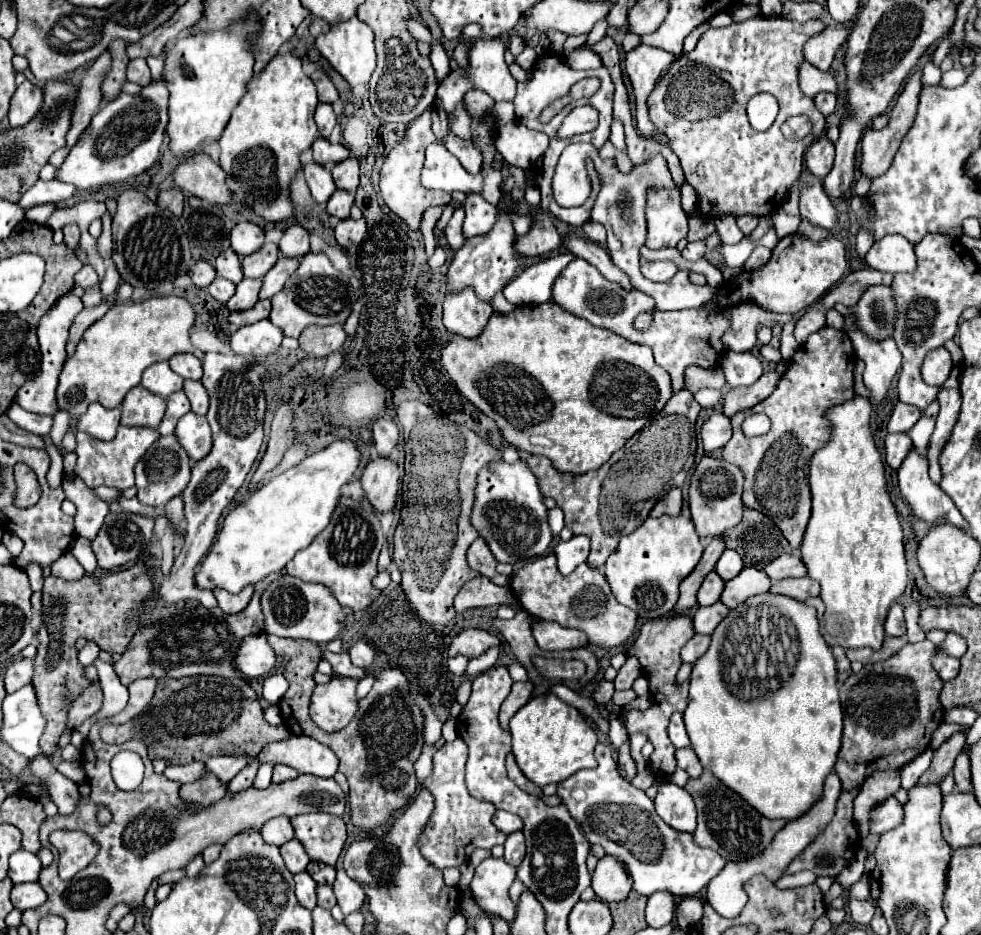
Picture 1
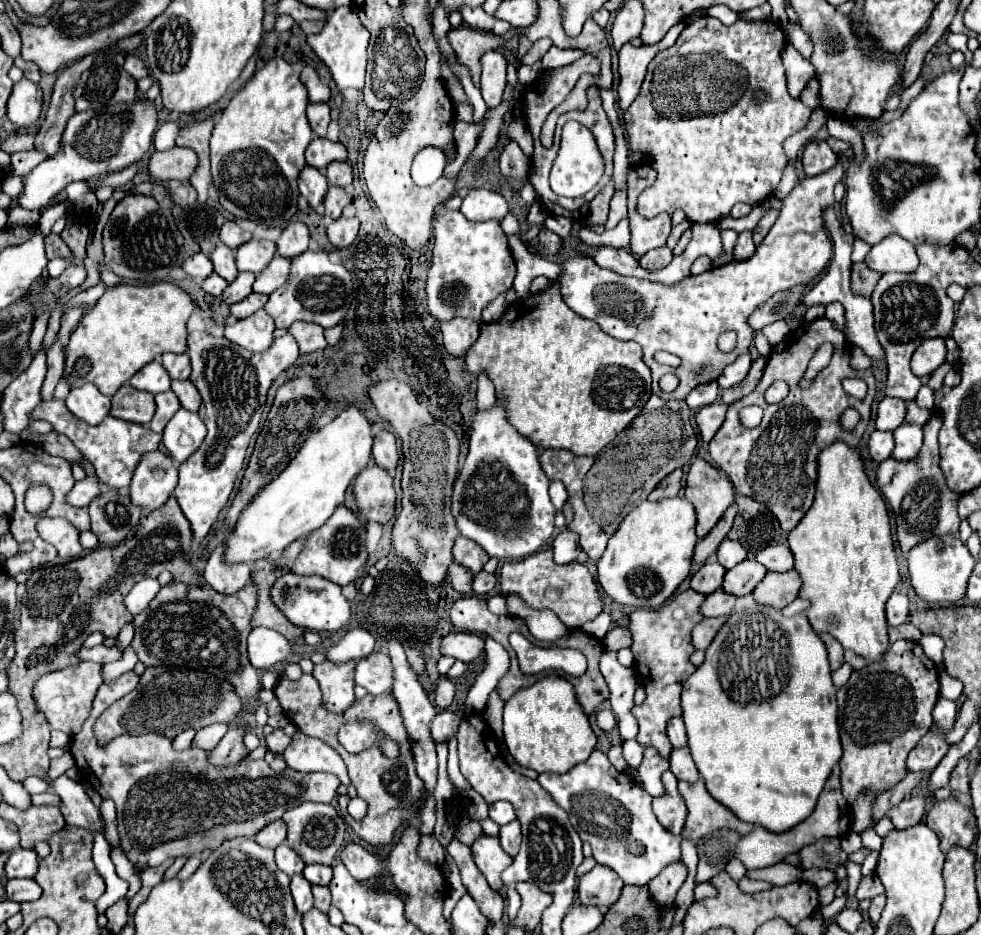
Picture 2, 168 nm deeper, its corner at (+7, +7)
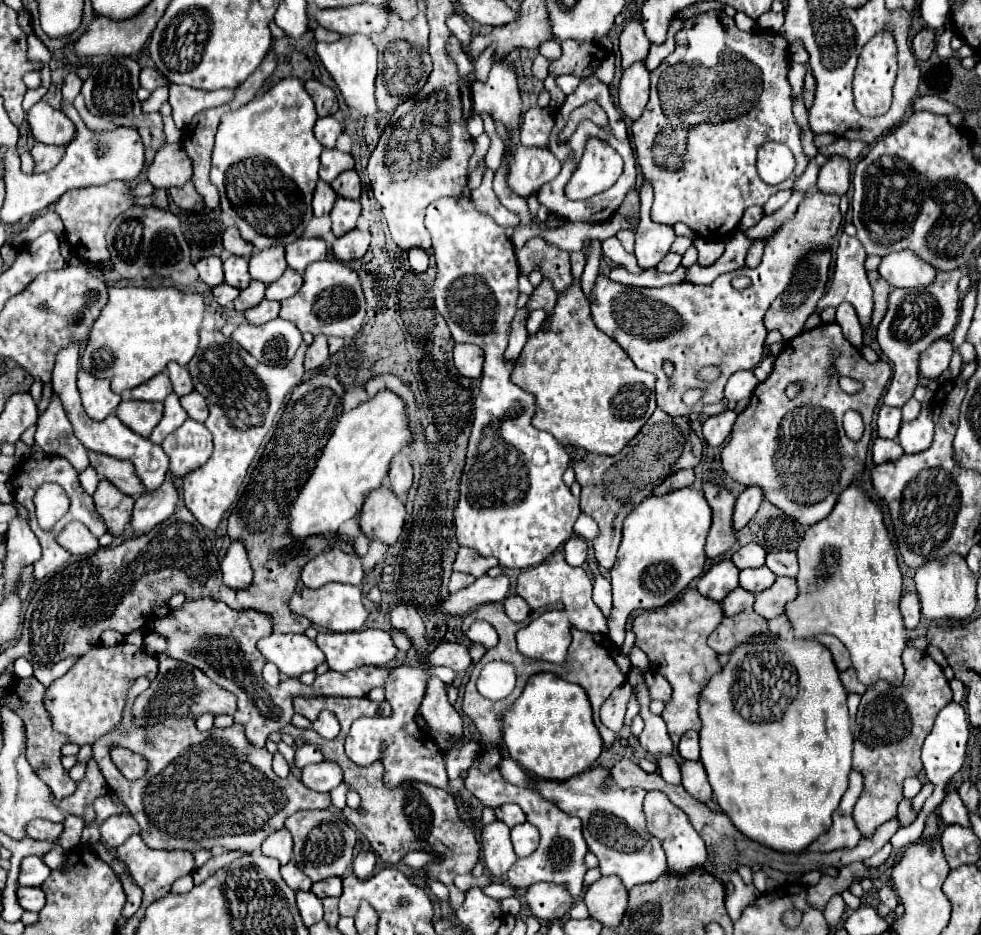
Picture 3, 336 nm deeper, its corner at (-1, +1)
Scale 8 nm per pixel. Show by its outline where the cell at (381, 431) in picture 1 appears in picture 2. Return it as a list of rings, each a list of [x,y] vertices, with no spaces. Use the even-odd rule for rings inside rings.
[[[381,431],[375,435],[375,443],[373,443],[373,459],[375,463],[393,473],[397,463],[399,463],[399,451],[395,445],[395,437],[389,431]]]

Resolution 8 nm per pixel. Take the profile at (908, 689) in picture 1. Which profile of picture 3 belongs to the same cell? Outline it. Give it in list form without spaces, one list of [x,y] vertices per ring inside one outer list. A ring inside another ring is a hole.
[[[903,651],[905,679],[901,685],[877,681],[867,687],[855,717],[853,769],[865,777],[865,789],[853,807],[853,819],[865,837],[897,815],[897,805],[903,799],[903,781],[915,777],[923,763],[919,759],[921,745],[929,735],[937,713],[951,703],[951,687],[941,667],[927,655],[927,651]]]

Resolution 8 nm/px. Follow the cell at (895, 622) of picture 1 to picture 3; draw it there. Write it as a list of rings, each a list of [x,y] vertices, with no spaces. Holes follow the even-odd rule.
[[[915,593],[901,597],[901,615],[903,615],[903,623],[907,629],[917,627],[919,619],[921,619],[921,605],[919,605],[919,599]]]

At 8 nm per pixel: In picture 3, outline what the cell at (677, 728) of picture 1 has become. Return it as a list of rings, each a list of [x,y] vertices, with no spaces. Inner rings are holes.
[[[689,731],[681,737],[679,755],[683,759],[691,759],[691,761],[699,759],[699,735],[697,735],[697,731]]]

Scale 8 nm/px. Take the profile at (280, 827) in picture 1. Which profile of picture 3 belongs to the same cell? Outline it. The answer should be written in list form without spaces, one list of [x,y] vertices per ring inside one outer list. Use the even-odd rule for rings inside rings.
[[[289,829],[275,831],[275,833],[269,835],[269,837],[263,841],[263,845],[261,845],[263,855],[279,859],[281,865],[289,863],[289,859],[291,859],[291,849],[293,849],[293,841],[291,841]]]

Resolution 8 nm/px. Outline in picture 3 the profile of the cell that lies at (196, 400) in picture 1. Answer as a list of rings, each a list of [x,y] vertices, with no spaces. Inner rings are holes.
[[[197,391],[181,397],[181,405],[183,405],[183,409],[187,411],[187,415],[189,415],[191,419],[199,421],[199,423],[203,423],[203,421],[207,419],[207,415],[209,415],[207,403],[205,403],[205,399],[203,399]]]

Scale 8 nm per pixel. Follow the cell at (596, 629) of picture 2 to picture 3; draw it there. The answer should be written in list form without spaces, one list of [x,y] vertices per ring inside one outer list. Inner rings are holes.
[[[685,487],[673,493],[667,493],[663,497],[647,497],[643,503],[639,503],[625,519],[623,523],[623,541],[617,553],[617,561],[611,569],[612,602],[611,619],[609,619],[609,637],[621,645],[624,627],[627,617],[633,611],[649,611],[659,609],[673,601],[695,577],[703,573],[705,565],[705,535],[711,527],[711,509],[703,497],[701,491],[695,491],[693,487]]]

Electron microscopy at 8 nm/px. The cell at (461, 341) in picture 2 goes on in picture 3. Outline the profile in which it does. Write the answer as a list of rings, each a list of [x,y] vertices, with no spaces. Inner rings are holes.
[[[457,343],[453,349],[453,361],[455,361],[457,371],[463,377],[471,377],[471,379],[481,377],[481,369],[483,369],[481,347],[469,345],[469,343],[465,343],[465,345]]]

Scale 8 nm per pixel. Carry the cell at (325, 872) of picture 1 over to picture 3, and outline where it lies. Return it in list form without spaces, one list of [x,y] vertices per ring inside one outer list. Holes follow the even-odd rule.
[[[329,877],[329,879],[325,879],[325,881],[317,881],[317,883],[313,883],[311,891],[313,891],[319,899],[323,899],[323,897],[339,897],[339,895],[341,895],[341,879]]]

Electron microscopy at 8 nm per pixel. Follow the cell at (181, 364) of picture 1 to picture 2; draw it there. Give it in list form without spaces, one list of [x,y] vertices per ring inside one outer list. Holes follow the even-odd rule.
[[[163,353],[163,367],[167,369],[171,379],[189,379],[191,373],[191,363],[189,357],[177,355],[177,353]]]

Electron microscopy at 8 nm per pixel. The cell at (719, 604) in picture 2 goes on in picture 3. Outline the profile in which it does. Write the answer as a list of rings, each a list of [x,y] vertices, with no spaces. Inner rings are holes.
[[[737,587],[721,601],[721,607],[727,617],[733,617],[745,609],[753,609],[753,593]]]

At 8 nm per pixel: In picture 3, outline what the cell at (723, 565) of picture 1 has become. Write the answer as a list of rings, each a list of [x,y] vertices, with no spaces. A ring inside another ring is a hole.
[[[749,543],[745,547],[739,547],[731,559],[737,565],[737,569],[747,569],[747,567],[763,567],[765,565],[765,549],[757,543]]]

